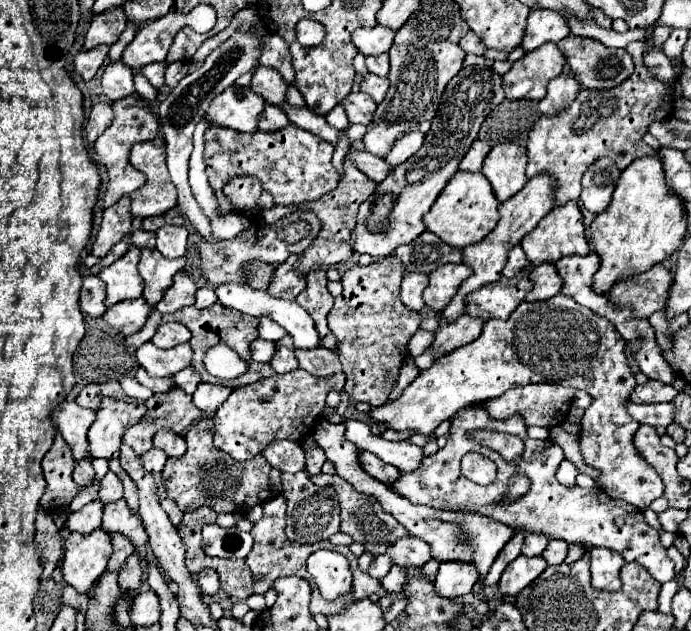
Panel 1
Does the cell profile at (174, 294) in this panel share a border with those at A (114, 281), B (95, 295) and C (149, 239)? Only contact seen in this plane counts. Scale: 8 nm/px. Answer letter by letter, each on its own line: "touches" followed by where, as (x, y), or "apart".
A: apart
B: apart
C: apart

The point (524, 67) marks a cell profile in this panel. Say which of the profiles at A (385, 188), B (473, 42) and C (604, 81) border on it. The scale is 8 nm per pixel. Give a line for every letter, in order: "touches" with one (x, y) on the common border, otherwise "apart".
A: touches (503, 86)
B: apart
C: touches (563, 55)

